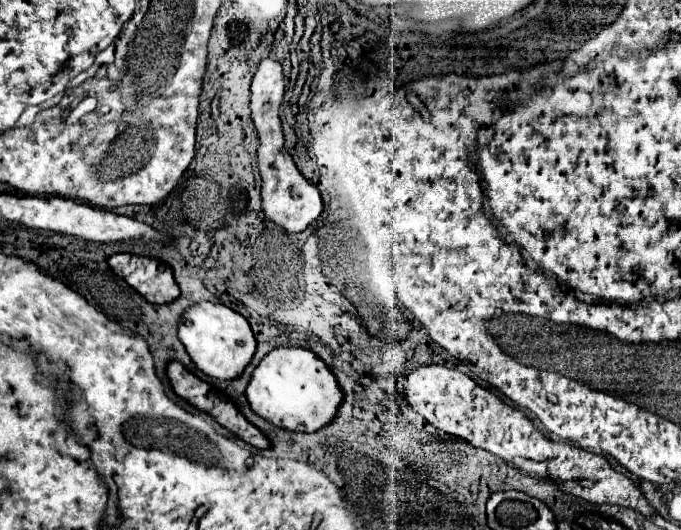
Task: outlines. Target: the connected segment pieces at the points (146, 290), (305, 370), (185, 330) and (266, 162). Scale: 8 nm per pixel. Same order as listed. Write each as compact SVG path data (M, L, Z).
M114 254L108 258L110 268L124 278L138 294L152 304L166 304L178 298L180 288L174 280L172 268L160 268L160 262L152 256L138 254Z
M278 346L270 350L254 368L246 388L246 398L252 410L264 420L298 432L314 432L332 422L340 402L342 390L330 368L310 350L294 346Z
M196 302L188 306L178 320L178 340L184 344L196 368L202 370L206 376L218 380L236 378L256 350L256 340L248 320L216 302Z
M266 58L260 62L254 78L252 78L252 120L258 130L260 146L258 146L258 170L262 176L262 210L266 218L280 224L288 232L302 232L310 222L314 222L322 212L322 198L316 186L312 186L296 168L292 156L284 148L284 134L280 122L280 104L284 98L286 80L282 74L282 66Z

